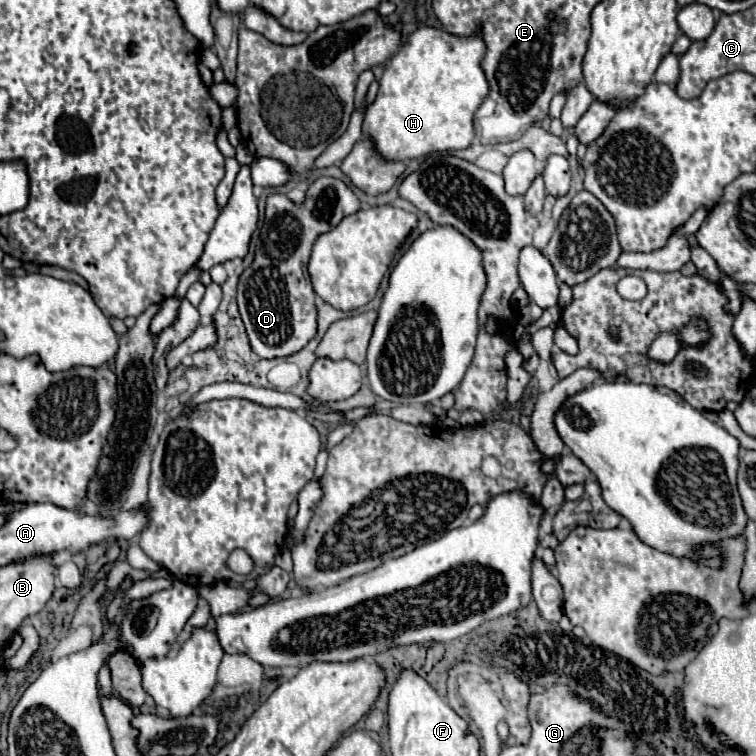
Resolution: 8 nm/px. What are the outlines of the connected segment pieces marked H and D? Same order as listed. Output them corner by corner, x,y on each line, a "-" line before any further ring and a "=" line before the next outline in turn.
418,28
400,52
386,64
374,102
368,106
362,136
378,146
378,154
390,160
414,160
432,152
464,150
474,138
474,112
488,94
488,82
480,68
486,48
480,36
458,38
438,28
=
336,178
314,180
306,192
306,202
302,206
282,206
280,200
272,200
272,196
268,196
266,220
260,230
260,242
258,242
254,262
242,272
240,282
238,282
238,308
240,308
240,316
246,326
254,354
266,360
286,358
300,352
316,336
316,306
314,306
316,294
308,278
310,250
312,250
314,240
320,234
330,232
334,226
338,226
338,222
342,222
342,218
358,210
360,210
360,200
356,198
356,194
342,180
336,180

